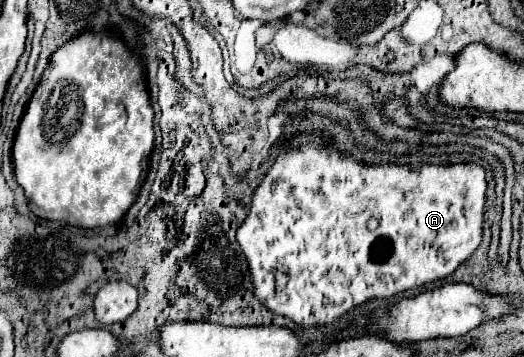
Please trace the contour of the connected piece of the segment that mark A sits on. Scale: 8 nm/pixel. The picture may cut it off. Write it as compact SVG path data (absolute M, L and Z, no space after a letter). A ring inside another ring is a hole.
M323 131L291 133L285 141L281 141L279 155L277 155L275 163L269 167L269 171L265 173L259 187L253 191L253 201L251 201L249 213L237 229L237 241L243 249L245 261L249 265L253 297L257 301L261 301L261 305L267 311L271 311L273 315L283 315L283 317L291 319L295 325L299 325L301 329L317 329L317 327L333 325L341 315L345 315L353 307L359 307L373 299L387 299L391 295L409 291L413 287L423 287L437 279L445 279L461 263L471 259L475 249L481 245L483 217L485 217L485 191L487 191L485 169L475 163L457 163L457 165L429 165L429 163L419 165L417 163L417 167L389 165L389 163L373 165L373 163L361 163L361 161L347 157L347 153L341 151L331 139L325 139ZM371 219L377 223L375 229L369 229Z

